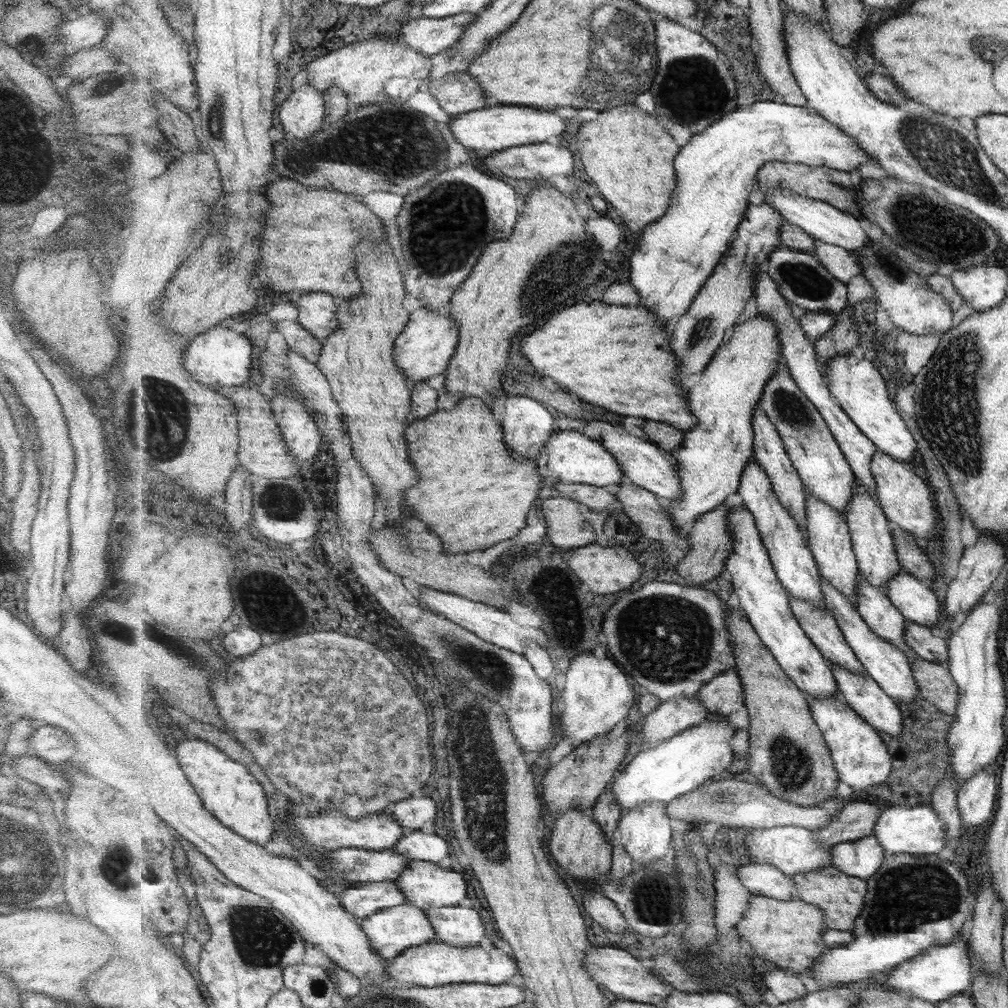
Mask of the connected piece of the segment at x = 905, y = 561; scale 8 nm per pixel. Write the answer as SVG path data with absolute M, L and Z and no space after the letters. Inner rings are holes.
M896 525L892 529L892 533L904 572L925 582L933 578L935 576L935 566L927 558L923 543L911 531L899 528Z

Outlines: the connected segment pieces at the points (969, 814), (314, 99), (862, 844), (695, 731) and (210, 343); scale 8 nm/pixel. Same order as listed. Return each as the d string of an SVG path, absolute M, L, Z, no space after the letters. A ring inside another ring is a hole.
M989 766L962 784L958 793L958 807L965 827L983 826L993 818L999 790L997 778Z
M311 84L299 85L295 93L281 103L279 118L283 130L293 134L293 139L305 140L319 132L325 120L323 92Z
M874 834L861 840L842 842L832 848L832 869L868 879L883 866L885 853Z
M727 718L711 722L707 720L694 726L659 746L644 748L626 768L617 775L609 786L611 793L617 797L624 810L638 808L645 803L661 801L670 803L684 794L700 789L705 780L711 780L727 770L735 758L729 740L737 734L737 728Z
M217 325L207 332L197 335L186 346L185 368L199 382L222 390L227 387L241 387L248 383L253 368L253 344L247 339L245 333L235 333Z

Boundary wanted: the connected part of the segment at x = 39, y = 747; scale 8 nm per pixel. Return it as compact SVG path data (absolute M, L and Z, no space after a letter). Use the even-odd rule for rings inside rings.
M37 724L28 738L26 754L47 764L67 762L73 756L73 740L58 728Z

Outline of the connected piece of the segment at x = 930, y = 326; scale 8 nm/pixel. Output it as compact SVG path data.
M870 240L868 246L858 250L857 257L864 270L863 275L874 284L876 302L889 314L900 332L927 336L947 333L953 328L955 314L948 300L929 286L927 277L911 270L911 267L899 258L895 249L889 253L883 244Z

